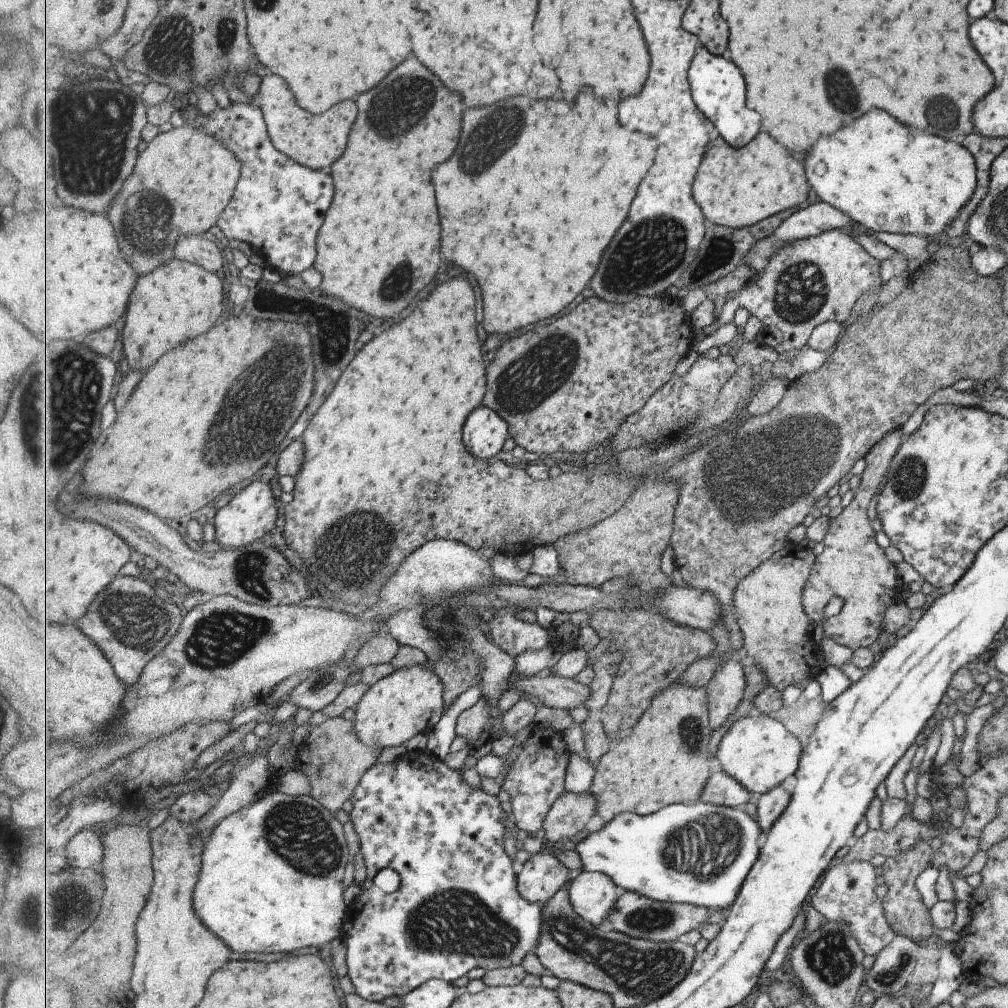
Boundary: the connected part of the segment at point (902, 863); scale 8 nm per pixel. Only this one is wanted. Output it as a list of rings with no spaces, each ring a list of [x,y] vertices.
[[[920,839],[911,849],[901,855],[886,858],[879,869],[880,881],[884,882],[888,891],[882,900],[882,909],[888,925],[896,935],[911,939],[926,939],[934,934],[934,926],[930,922],[930,914],[922,903],[922,897],[914,882],[931,862],[932,852],[924,839]]]

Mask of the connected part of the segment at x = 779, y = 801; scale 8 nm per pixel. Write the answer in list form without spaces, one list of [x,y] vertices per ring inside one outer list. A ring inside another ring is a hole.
[[[783,787],[775,788],[774,791],[761,796],[757,806],[757,820],[764,832],[770,832],[771,828],[781,820],[792,799],[793,796],[790,796]]]

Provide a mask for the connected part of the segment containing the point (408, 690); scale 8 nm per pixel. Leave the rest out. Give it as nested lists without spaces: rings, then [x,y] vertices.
[[[428,663],[400,669],[375,682],[372,690],[369,690],[356,706],[359,737],[367,745],[388,748],[388,746],[402,746],[420,732],[433,732],[445,715],[446,689],[445,682]]]

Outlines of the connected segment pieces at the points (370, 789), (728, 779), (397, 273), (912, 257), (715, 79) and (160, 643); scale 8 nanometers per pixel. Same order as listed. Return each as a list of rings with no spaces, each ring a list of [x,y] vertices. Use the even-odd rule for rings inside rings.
[[[426,749],[423,752],[407,754],[400,760],[385,765],[376,765],[371,768],[362,779],[354,796],[353,811],[350,814],[354,822],[355,830],[359,834],[360,847],[367,866],[367,878],[362,885],[362,893],[352,902],[348,908],[347,923],[345,924],[344,941],[347,945],[348,975],[351,978],[355,990],[360,996],[372,1002],[384,1002],[390,996],[400,996],[402,999],[414,992],[426,981],[439,978],[453,982],[472,972],[474,968],[494,969],[518,966],[524,962],[524,958],[534,952],[536,954],[541,938],[543,937],[543,905],[533,903],[522,896],[519,889],[519,879],[514,868],[514,859],[506,850],[506,834],[508,834],[509,814],[502,808],[500,797],[488,794],[482,787],[474,788],[460,769],[452,769],[443,758]],[[392,868],[401,875],[401,885],[395,893],[386,893],[376,884],[374,878],[384,870]]]
[[[718,769],[710,777],[700,801],[727,807],[744,808],[750,798],[752,798],[752,793],[749,789],[724,769]]]
[[[414,56],[380,86],[364,92],[360,96],[360,110],[348,154],[334,168],[336,204],[320,234],[320,260],[316,268],[326,276],[322,286],[328,294],[340,296],[372,316],[396,318],[434,282],[444,264],[442,222],[432,172],[458,150],[466,106],[460,92],[452,92],[440,76]]]
[[[874,232],[879,241],[887,243],[897,254],[904,254],[908,260],[908,276],[910,277],[922,264],[929,262],[930,255],[924,235],[905,235],[902,233]]]
[[[702,46],[690,72],[691,87],[700,108],[716,124],[721,136],[732,146],[744,148],[756,140],[762,132],[762,116],[748,108],[748,84],[742,70],[722,55],[716,55],[708,47]]]
[[[120,575],[95,600],[88,614],[77,620],[76,625],[107,653],[119,677],[130,685],[140,682],[143,672],[152,660],[166,650],[184,621],[182,608],[173,602],[164,602],[150,583]]]

